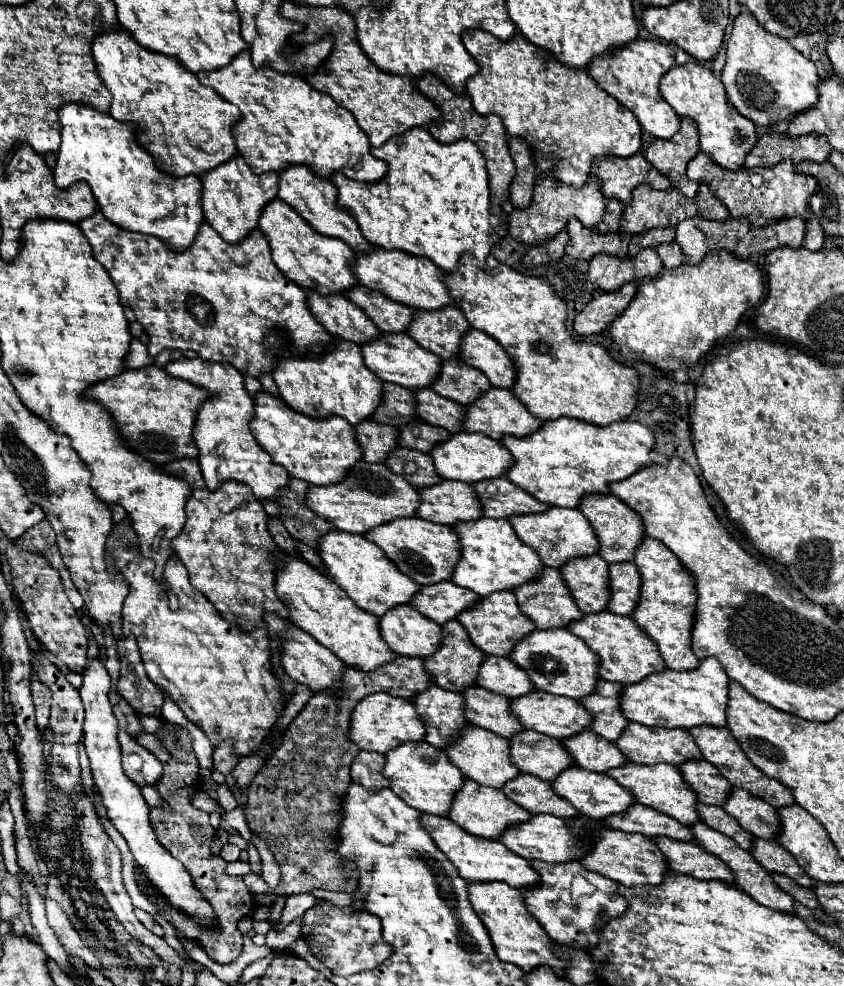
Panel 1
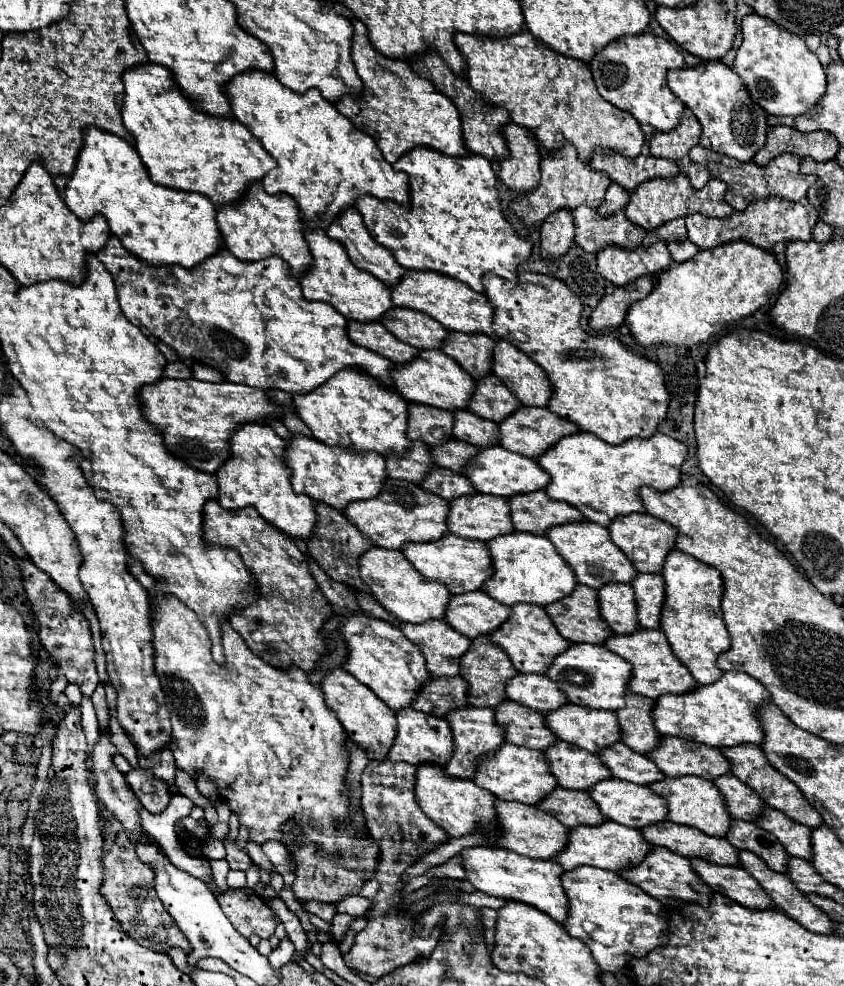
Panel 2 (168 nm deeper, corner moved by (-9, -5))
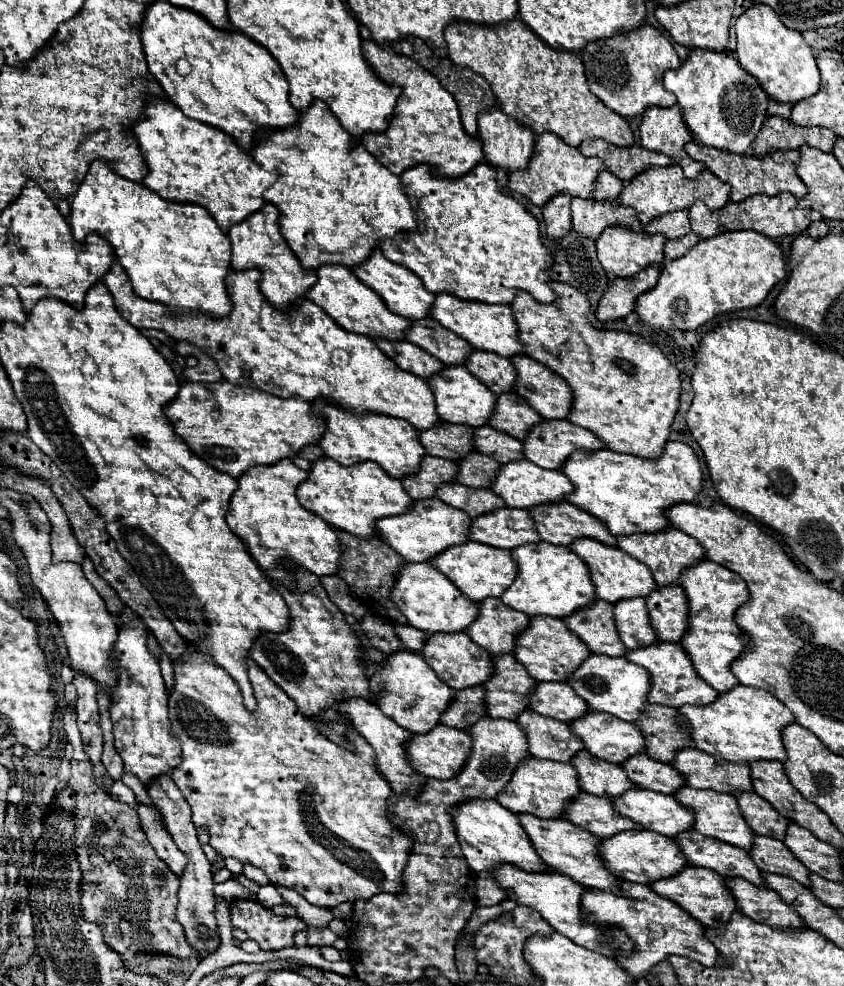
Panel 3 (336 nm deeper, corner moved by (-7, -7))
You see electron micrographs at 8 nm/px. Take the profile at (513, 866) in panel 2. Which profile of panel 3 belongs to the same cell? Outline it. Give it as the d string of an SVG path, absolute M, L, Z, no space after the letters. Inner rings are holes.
M499 864L497 868L489 870L489 876L499 884L499 888L507 894L509 900L515 900L521 906L529 906L535 912L539 912L543 916L543 920L547 920L551 924L553 930L557 930L559 934L567 936L569 940L573 940L575 944L581 944L589 950L597 950L605 956L613 954L613 952L623 952L629 954L633 944L627 936L623 936L621 932L607 932L607 944L611 948L605 948L605 932L601 932L595 924L583 924L579 918L579 906L581 906L581 894L583 894L583 886L577 884L575 880L571 880L565 874L559 872L525 872L521 868L517 868L515 864ZM603 938L603 940L601 940Z

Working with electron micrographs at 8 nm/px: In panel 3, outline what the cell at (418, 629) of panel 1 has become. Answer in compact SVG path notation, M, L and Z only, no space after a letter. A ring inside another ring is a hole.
M435 632L435 634L427 636L421 654L423 654L425 662L437 672L439 680L443 680L453 690L479 686L493 672L493 666L489 664L489 654L485 652L485 648L477 646L465 632L453 632L453 634L449 634L449 632Z

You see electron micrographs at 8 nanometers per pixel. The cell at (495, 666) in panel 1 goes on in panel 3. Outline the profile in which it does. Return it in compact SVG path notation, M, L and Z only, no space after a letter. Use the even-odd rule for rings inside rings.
M539 682L527 696L527 702L529 710L561 722L575 720L589 710L587 702L581 700L567 682Z

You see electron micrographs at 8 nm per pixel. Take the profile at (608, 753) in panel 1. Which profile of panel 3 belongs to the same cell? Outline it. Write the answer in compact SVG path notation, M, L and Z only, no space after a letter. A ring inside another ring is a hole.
M645 752L631 756L627 762L621 764L629 780L645 790L655 790L663 794L673 794L681 786L685 786L683 776L671 766L649 758Z

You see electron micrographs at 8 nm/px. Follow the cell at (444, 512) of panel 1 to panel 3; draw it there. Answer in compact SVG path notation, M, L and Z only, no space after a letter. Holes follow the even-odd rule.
M499 508L471 520L469 540L511 550L529 542L539 542L539 536L527 510Z

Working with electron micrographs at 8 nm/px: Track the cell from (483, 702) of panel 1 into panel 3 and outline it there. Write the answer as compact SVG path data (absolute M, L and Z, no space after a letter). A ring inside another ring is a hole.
M523 710L515 720L527 736L529 754L535 758L569 762L573 752L583 748L583 742L569 730L567 722L541 716L531 710Z

